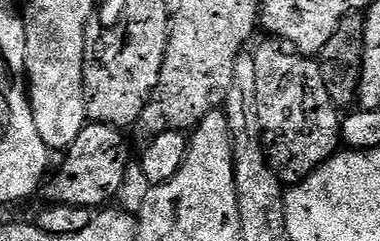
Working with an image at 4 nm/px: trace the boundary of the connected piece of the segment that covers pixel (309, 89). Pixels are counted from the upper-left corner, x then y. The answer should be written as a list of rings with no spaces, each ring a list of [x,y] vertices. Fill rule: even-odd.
[[[265,40],[258,47],[252,50],[254,55],[254,63],[256,64],[256,104],[258,105],[258,119],[260,120],[260,128],[262,129],[262,151],[266,153],[268,164],[272,168],[272,172],[278,177],[278,181],[283,187],[289,188],[297,186],[298,183],[305,180],[309,174],[313,174],[315,170],[319,170],[329,158],[339,153],[340,143],[342,142],[342,121],[340,117],[339,107],[334,105],[332,96],[328,96],[328,88],[324,84],[324,76],[320,72],[318,62],[313,57],[300,54],[297,50],[283,44],[278,40]]]

